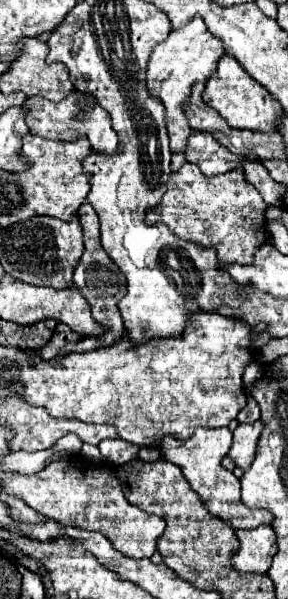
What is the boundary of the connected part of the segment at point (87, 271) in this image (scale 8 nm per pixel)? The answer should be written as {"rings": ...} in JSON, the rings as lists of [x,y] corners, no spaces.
{"rings":[[[83,203],[81,209],[79,209],[79,223],[81,223],[81,229],[83,229],[83,241],[85,241],[85,251],[83,251],[83,257],[73,273],[73,281],[75,281],[75,287],[79,289],[79,293],[85,297],[85,301],[89,303],[91,307],[91,315],[95,321],[99,321],[103,327],[105,327],[105,333],[101,333],[99,337],[85,337],[79,347],[65,347],[61,351],[61,355],[65,353],[71,353],[71,351],[79,351],[79,353],[87,353],[87,351],[93,351],[97,347],[109,347],[113,345],[121,333],[125,331],[123,327],[123,321],[121,321],[121,313],[117,309],[117,303],[121,301],[121,297],[125,297],[127,293],[127,281],[125,281],[125,275],[119,271],[119,267],[111,261],[111,257],[101,249],[101,241],[99,241],[99,217],[95,213],[95,209],[89,205],[89,203]]]}

